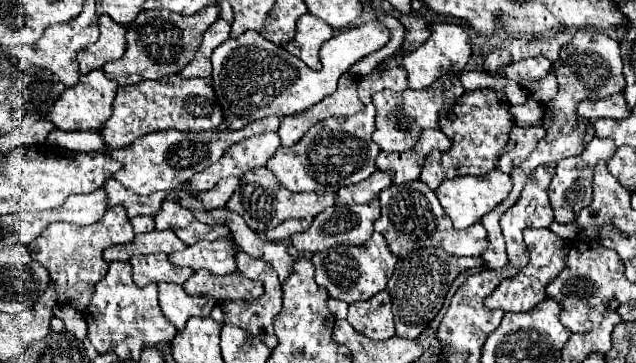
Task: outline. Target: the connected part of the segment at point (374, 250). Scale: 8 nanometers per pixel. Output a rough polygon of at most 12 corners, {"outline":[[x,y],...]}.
{"outline":[[380,233],[312,255],[318,287],[354,303],[384,291],[398,257]]}

